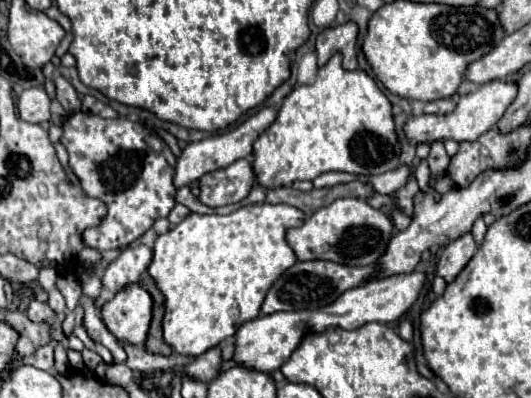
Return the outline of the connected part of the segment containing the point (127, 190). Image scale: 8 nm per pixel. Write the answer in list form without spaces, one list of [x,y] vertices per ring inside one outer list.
[[[72,113],[66,123],[62,125],[64,135],[60,143],[66,147],[70,155],[70,167],[78,175],[80,185],[88,197],[98,197],[102,203],[106,203],[108,213],[96,227],[88,227],[82,231],[82,241],[86,247],[92,247],[96,251],[108,251],[108,249],[126,249],[130,243],[134,243],[140,235],[144,235],[160,217],[168,217],[168,213],[174,207],[174,195],[176,189],[172,185],[174,177],[174,165],[176,157],[168,149],[168,145],[152,135],[142,123],[134,123],[130,119],[118,117],[118,119],[102,119],[92,113]]]

